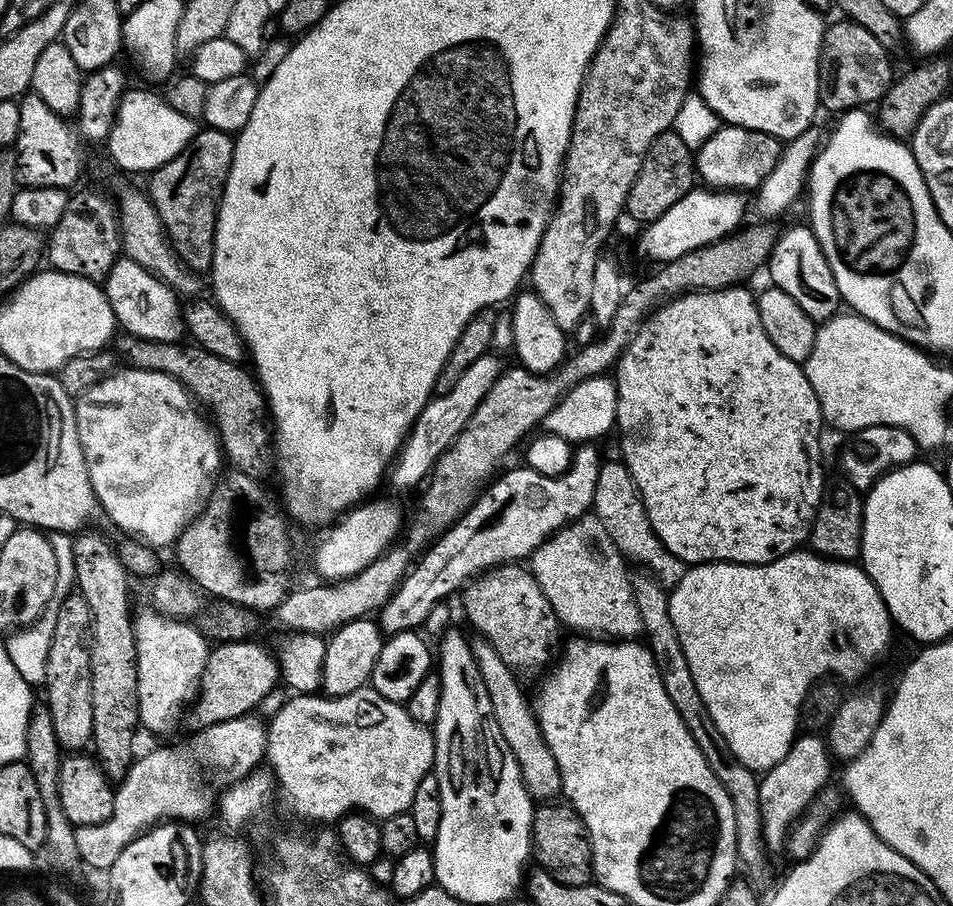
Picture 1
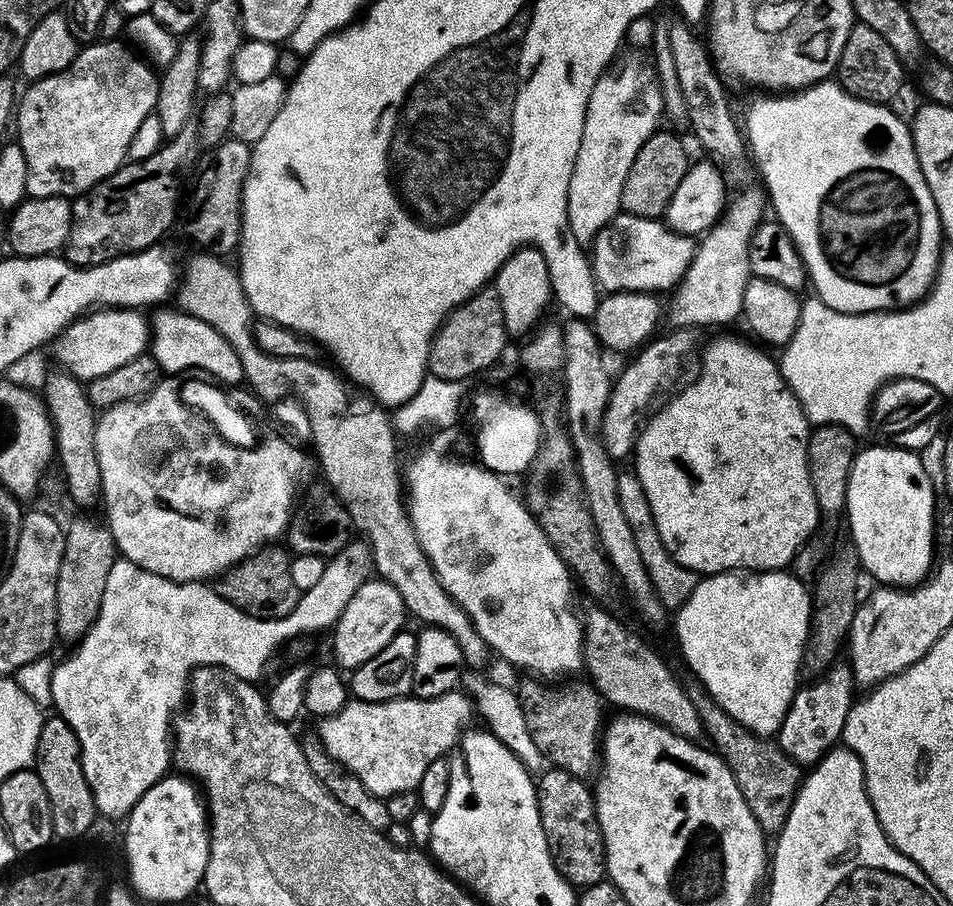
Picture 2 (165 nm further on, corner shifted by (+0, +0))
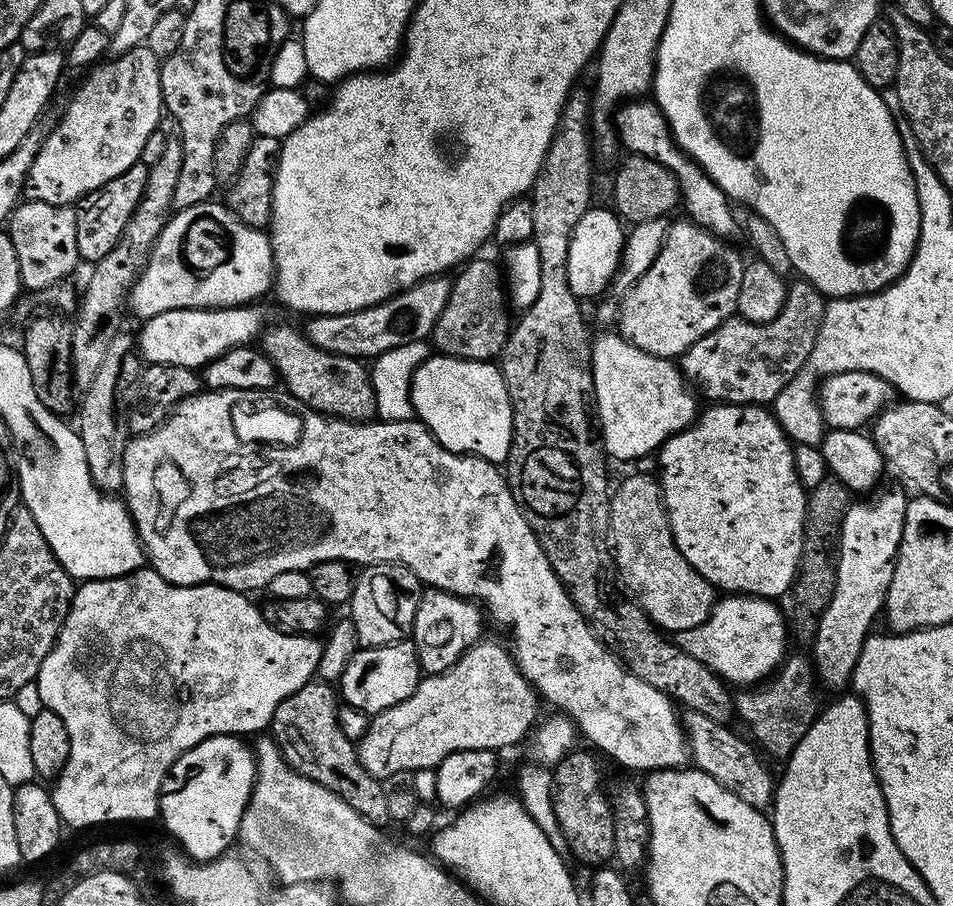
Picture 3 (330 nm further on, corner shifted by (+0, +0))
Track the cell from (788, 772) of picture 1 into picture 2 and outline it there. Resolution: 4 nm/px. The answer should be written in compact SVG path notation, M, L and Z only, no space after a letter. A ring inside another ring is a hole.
M833 663L818 679L797 687L786 710L786 718L782 718L782 726L774 737L775 743L798 765L816 764L827 752L841 743L846 718L852 709L858 685L852 677L851 663L840 663Z

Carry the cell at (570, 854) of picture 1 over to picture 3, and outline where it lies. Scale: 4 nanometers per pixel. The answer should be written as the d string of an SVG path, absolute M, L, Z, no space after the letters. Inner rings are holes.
M571 750L566 753L560 761L556 762L551 769L552 773L552 802L554 804L554 818L558 818L558 826L562 830L562 838L564 839L564 847L576 860L581 860L584 864L592 864L591 866L604 866L609 863L614 857L614 818L612 817L612 805L610 803L609 793L606 791L606 784L604 788L604 776L600 773L600 764L595 760L597 757L591 751L578 752L579 750Z

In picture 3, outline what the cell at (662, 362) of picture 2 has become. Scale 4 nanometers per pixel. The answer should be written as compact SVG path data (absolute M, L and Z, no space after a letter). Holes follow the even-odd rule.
M793 279L778 318L764 324L739 316L728 319L678 357L680 373L708 402L771 405L793 383L796 373L805 369L821 328L825 303L824 295L810 281Z

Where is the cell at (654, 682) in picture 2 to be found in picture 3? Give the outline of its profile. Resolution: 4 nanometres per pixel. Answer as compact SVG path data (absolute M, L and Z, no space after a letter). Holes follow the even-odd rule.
M691 710L683 713L682 723L684 734L688 738L690 760L695 767L710 774L710 778L726 786L726 790L738 794L742 802L761 810L771 805L774 799L774 776L772 780L767 766L760 761L761 753L743 735L735 736L728 724L719 724L714 722L714 718L706 718L706 714Z

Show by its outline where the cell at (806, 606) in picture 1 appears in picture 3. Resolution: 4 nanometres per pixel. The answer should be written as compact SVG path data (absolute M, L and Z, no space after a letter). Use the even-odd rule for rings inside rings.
M725 595L717 599L702 626L675 633L674 642L729 685L755 686L780 667L789 651L788 628L776 604L779 603L762 596Z

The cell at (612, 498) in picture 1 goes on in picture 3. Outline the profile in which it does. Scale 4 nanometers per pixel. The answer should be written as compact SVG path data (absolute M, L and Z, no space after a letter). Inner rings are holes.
M631 474L610 496L610 544L620 580L636 595L635 603L657 629L668 634L694 630L706 622L718 599L717 589L702 578L678 550L664 509L664 494L652 476Z

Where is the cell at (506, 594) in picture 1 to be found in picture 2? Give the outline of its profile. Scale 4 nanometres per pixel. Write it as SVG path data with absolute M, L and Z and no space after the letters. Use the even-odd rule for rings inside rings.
M528 678L528 681L518 688L518 695L522 710L526 714L526 726L530 726L530 738L534 738L534 746L538 746L541 757L551 767L561 768L577 776L579 780L587 781L597 775L602 763L602 725L606 716L603 716L605 705L600 693L589 683L583 683L572 684L569 688L551 688L548 685L551 683L543 679Z

